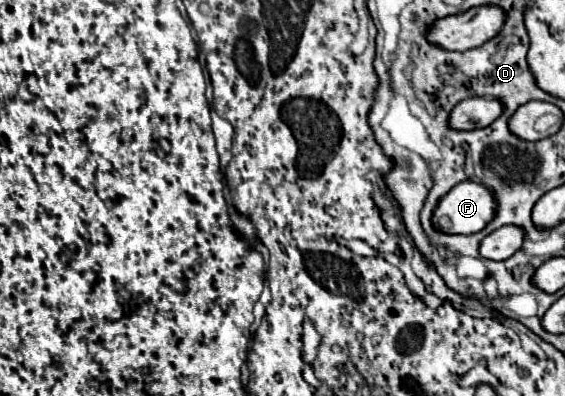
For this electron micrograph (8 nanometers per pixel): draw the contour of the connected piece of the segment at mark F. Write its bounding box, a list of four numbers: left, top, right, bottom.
[432,181,494,235]

